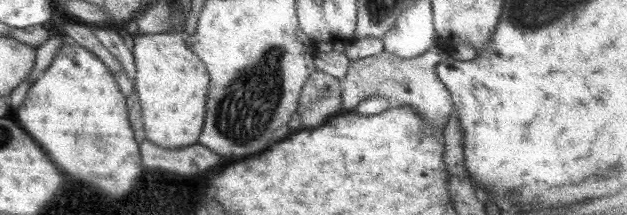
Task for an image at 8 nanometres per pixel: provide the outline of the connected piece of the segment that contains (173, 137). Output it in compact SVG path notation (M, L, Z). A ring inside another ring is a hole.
M161 32L134 37L135 91L140 99L146 140L161 148L183 148L198 144L206 118L209 74L204 62L183 37L185 33Z

